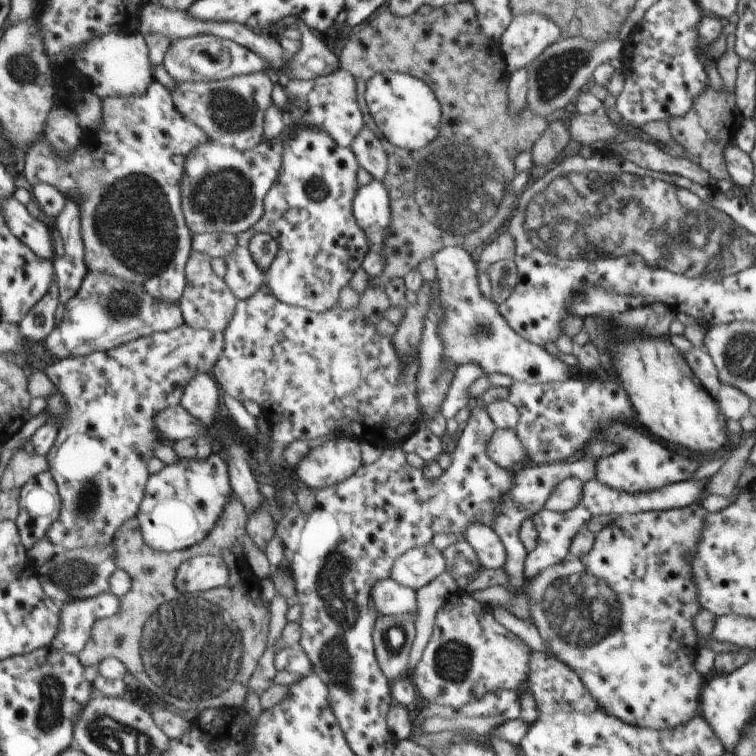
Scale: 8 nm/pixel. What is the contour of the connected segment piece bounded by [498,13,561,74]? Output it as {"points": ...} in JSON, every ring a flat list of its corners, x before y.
{"points":[[515,15,507,30,498,39,507,62,507,72,525,69,540,53,560,39,560,30,541,15]]}

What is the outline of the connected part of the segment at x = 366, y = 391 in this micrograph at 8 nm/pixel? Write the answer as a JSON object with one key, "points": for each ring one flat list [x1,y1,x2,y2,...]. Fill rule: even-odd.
{"points":[[263,287,251,298,238,301,236,315,223,333,226,342,224,354,212,375,223,394,229,394,242,403,254,400,262,406,263,416,273,432,268,460,271,465,283,462,283,450,295,440,345,438,388,449,403,444,420,426,444,438,443,415,437,414,430,419,422,417,424,409,420,408,416,391,416,372,420,371,418,354,398,355,391,337,382,336,373,323,366,323,357,307,340,310,336,304,324,313,316,313,287,304,279,300,269,287]]}

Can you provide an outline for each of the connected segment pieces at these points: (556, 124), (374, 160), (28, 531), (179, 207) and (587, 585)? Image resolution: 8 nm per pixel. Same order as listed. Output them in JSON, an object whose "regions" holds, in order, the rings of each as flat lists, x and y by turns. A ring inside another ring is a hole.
{"regions":[[[559,117,553,119,544,128,540,138,533,143,531,148,533,164,546,166,551,164,552,160,555,160,563,148,569,144,572,144,572,141,570,134,567,134,567,128,563,126]],[[364,127,356,138,352,140,350,148,356,153,361,168,368,172,373,179,381,181,384,179,388,165,387,155,381,148,380,140]],[[41,470,39,474,27,481,20,490,20,515,16,520,27,549,31,549,40,540,48,538,49,529,56,520,60,519,62,506,60,488,51,471]],[[156,80,145,94,135,95,132,97,110,98,105,97,102,101,102,123,96,132,90,134,86,131,82,140,81,146,78,148,78,153,75,158,71,157,66,160,65,157,60,157,55,150,53,144,45,136,45,132,41,135,26,152,24,162,24,176,32,187,41,183,47,183,56,186,61,192,64,192,69,199,80,201,82,210,82,235,86,248,86,263,91,271,101,271,117,275,126,281,143,283,144,289,155,298,165,301,166,303,179,303,184,295,185,289,188,287,187,266,190,256,194,248,192,242,194,235,192,230,186,223,186,216,183,208,182,182,186,174,185,163,188,156,200,147,202,144,209,142,208,134,192,121,189,121,183,116,182,112,175,106,172,97,172,92,164,85]],[[697,502,669,510,617,515,617,518,594,534,594,541,589,552,574,558,567,556,565,560,544,568,532,579,525,580,523,584,525,594,523,610,531,616,531,622,535,625,546,650,580,677,584,687,595,698,599,708,626,723,656,731,671,730,683,726,699,714,697,712,697,704,699,704,697,696,699,696,699,690,702,690,703,678,701,678,702,674,694,667,693,656,695,656,695,648,697,648,697,636,695,636,692,622,696,614,703,608,699,597,696,596,696,584,692,579,692,556,694,549,700,546,704,522,708,518,708,514,701,507,701,503]]]}

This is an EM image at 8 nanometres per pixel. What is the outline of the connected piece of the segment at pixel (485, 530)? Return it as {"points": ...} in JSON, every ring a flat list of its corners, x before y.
{"points":[[473,523,461,534,475,551,482,568,493,570,503,568,506,561,504,545,492,528,481,523]]}

